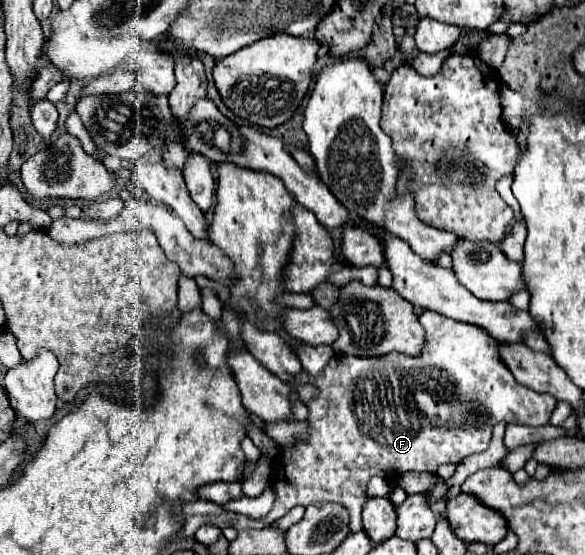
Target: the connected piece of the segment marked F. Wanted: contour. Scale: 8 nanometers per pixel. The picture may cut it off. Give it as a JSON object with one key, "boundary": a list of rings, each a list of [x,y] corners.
{"boundary":[[[422,311],[422,313],[418,315],[418,321],[420,321],[420,325],[422,325],[424,331],[426,331],[426,341],[424,341],[422,353],[418,353],[418,355],[414,355],[414,357],[404,355],[404,353],[398,353],[398,351],[392,351],[392,353],[388,353],[388,355],[384,355],[384,357],[348,357],[348,355],[336,357],[336,355],[334,355],[334,357],[332,357],[334,361],[330,361],[330,363],[324,367],[322,373],[312,375],[312,373],[308,373],[306,369],[302,369],[302,371],[298,371],[298,373],[294,375],[294,381],[296,381],[298,385],[310,383],[310,385],[318,387],[320,393],[318,393],[318,397],[314,397],[312,401],[306,403],[306,407],[308,407],[308,419],[306,419],[306,421],[308,421],[308,437],[296,441],[296,443],[294,443],[292,447],[288,447],[288,449],[282,449],[282,451],[276,455],[276,459],[274,459],[274,463],[276,463],[276,475],[278,475],[278,479],[274,481],[273,484],[276,499],[274,499],[274,507],[272,507],[272,511],[270,511],[268,515],[264,515],[262,519],[252,519],[252,517],[246,517],[246,515],[240,515],[240,513],[224,511],[224,509],[222,509],[220,505],[216,505],[216,503],[200,501],[200,499],[198,499],[198,501],[190,501],[190,505],[186,505],[186,509],[182,509],[182,511],[184,511],[182,515],[186,517],[186,521],[184,521],[182,533],[178,533],[178,537],[192,537],[192,535],[196,533],[196,529],[198,529],[200,525],[206,525],[206,523],[208,523],[208,525],[216,525],[216,527],[220,527],[220,529],[234,527],[236,531],[242,531],[242,529],[264,529],[264,527],[268,527],[272,521],[276,521],[276,519],[280,519],[282,515],[286,515],[292,507],[296,507],[296,505],[308,507],[308,505],[318,503],[318,501],[332,501],[332,503],[338,503],[338,505],[346,507],[348,513],[350,513],[350,533],[356,533],[356,531],[362,529],[362,525],[360,525],[360,511],[362,511],[362,505],[364,505],[364,501],[366,501],[366,485],[368,485],[370,477],[378,475],[378,477],[390,479],[390,477],[394,477],[396,473],[400,475],[400,473],[406,473],[406,471],[428,471],[428,473],[434,473],[436,467],[442,465],[442,463],[454,463],[454,465],[458,465],[458,463],[462,463],[468,455],[472,455],[472,453],[482,453],[482,451],[488,449],[488,443],[490,443],[490,437],[492,437],[492,427],[494,427],[494,423],[498,423],[498,421],[504,421],[504,423],[524,423],[524,425],[530,425],[530,427],[538,427],[538,425],[548,425],[548,423],[550,423],[550,415],[552,415],[552,411],[554,411],[554,407],[556,407],[556,399],[554,399],[552,395],[536,393],[536,391],[532,391],[530,387],[520,385],[520,383],[512,377],[512,373],[506,369],[506,365],[498,359],[498,351],[496,351],[494,339],[492,339],[490,335],[486,335],[484,329],[474,327],[474,325],[468,325],[468,323],[460,323],[460,321],[454,321],[454,319],[448,319],[448,317],[438,315],[438,313],[434,313],[434,311]]]}

